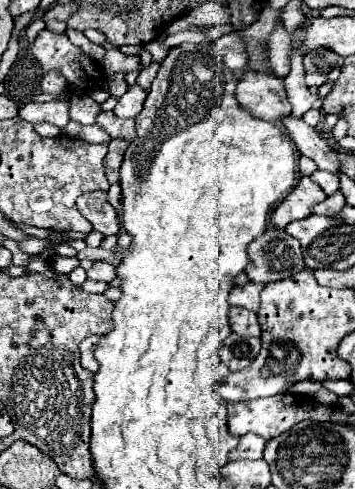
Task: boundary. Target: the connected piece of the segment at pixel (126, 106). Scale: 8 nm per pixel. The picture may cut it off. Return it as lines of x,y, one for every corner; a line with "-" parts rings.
132,85
118,101
118,105
114,107
114,113
120,119
136,119
136,115
142,111
142,105
146,101
148,91
142,89
140,85

